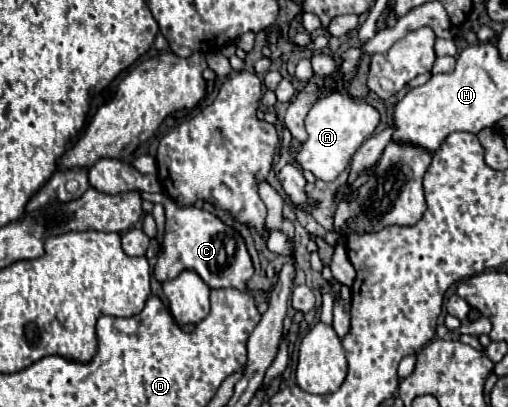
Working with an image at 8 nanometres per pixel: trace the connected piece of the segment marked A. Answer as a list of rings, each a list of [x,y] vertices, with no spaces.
[[[341,93],[321,97],[305,117],[307,139],[299,145],[295,163],[301,165],[301,169],[311,171],[315,179],[335,181],[349,167],[353,153],[361,147],[361,143],[373,135],[377,125],[379,113],[369,103],[361,99],[351,99],[349,95]]]

